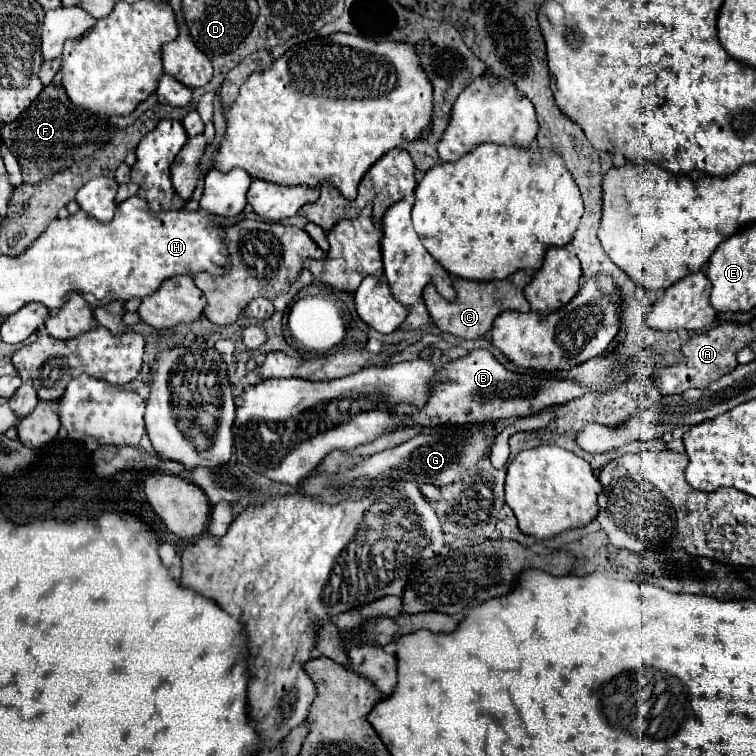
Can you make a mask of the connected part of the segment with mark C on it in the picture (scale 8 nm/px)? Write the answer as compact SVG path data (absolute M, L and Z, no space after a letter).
M524 270L512 274L506 280L500 282L474 282L474 280L464 280L464 278L454 278L454 288L458 298L454 302L446 302L434 286L426 286L424 290L424 304L434 320L434 324L448 334L454 334L458 338L464 340L472 340L472 338L482 338L488 334L488 330L492 328L494 318L504 312L504 310L516 310L516 312L528 312L528 300L524 298L524 288L526 284L530 284L532 276L528 276Z

